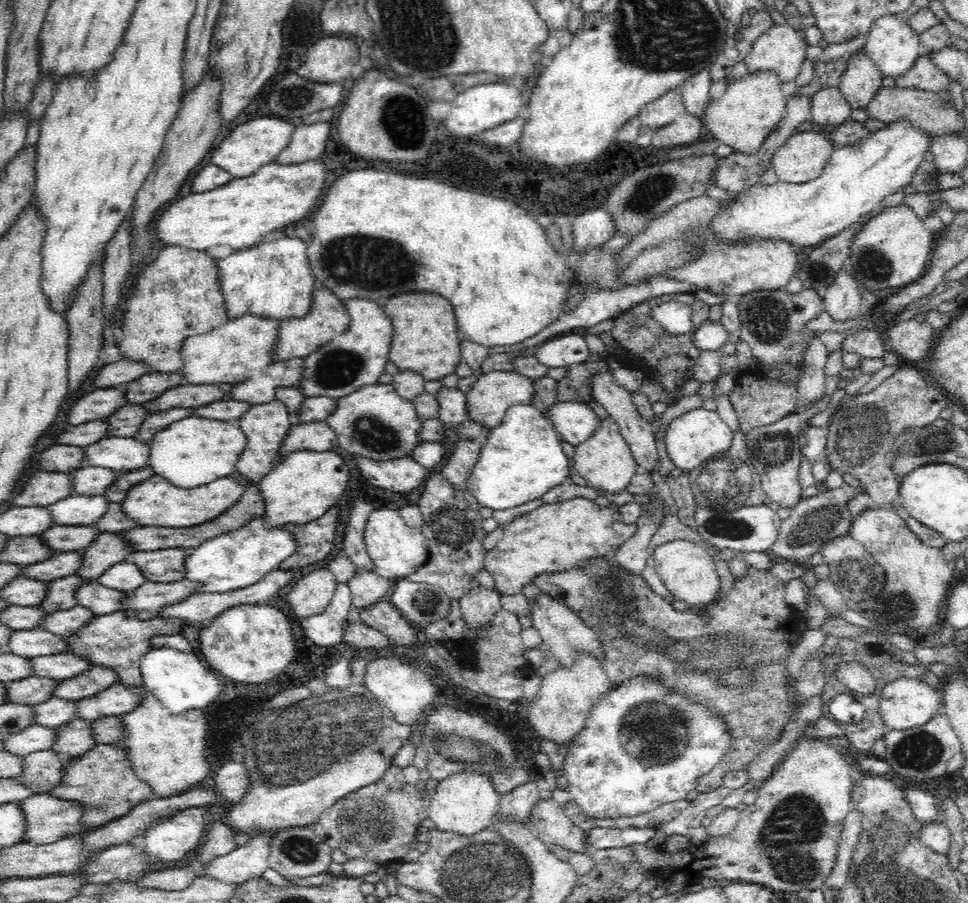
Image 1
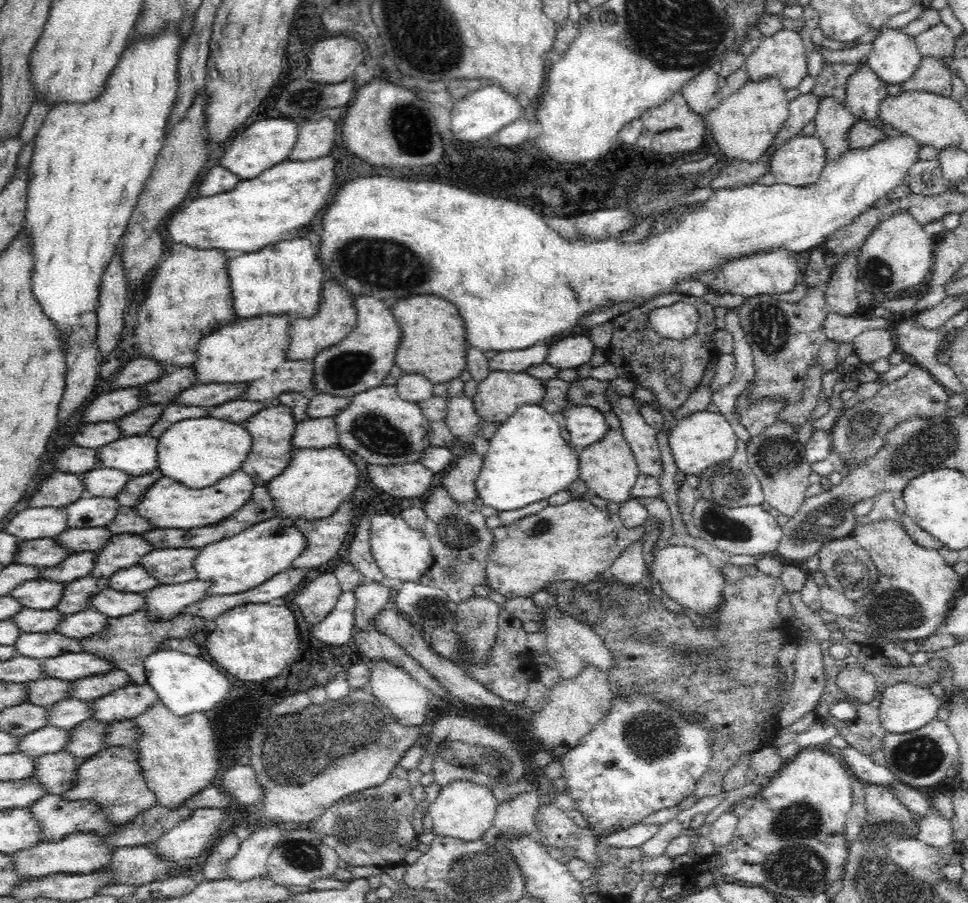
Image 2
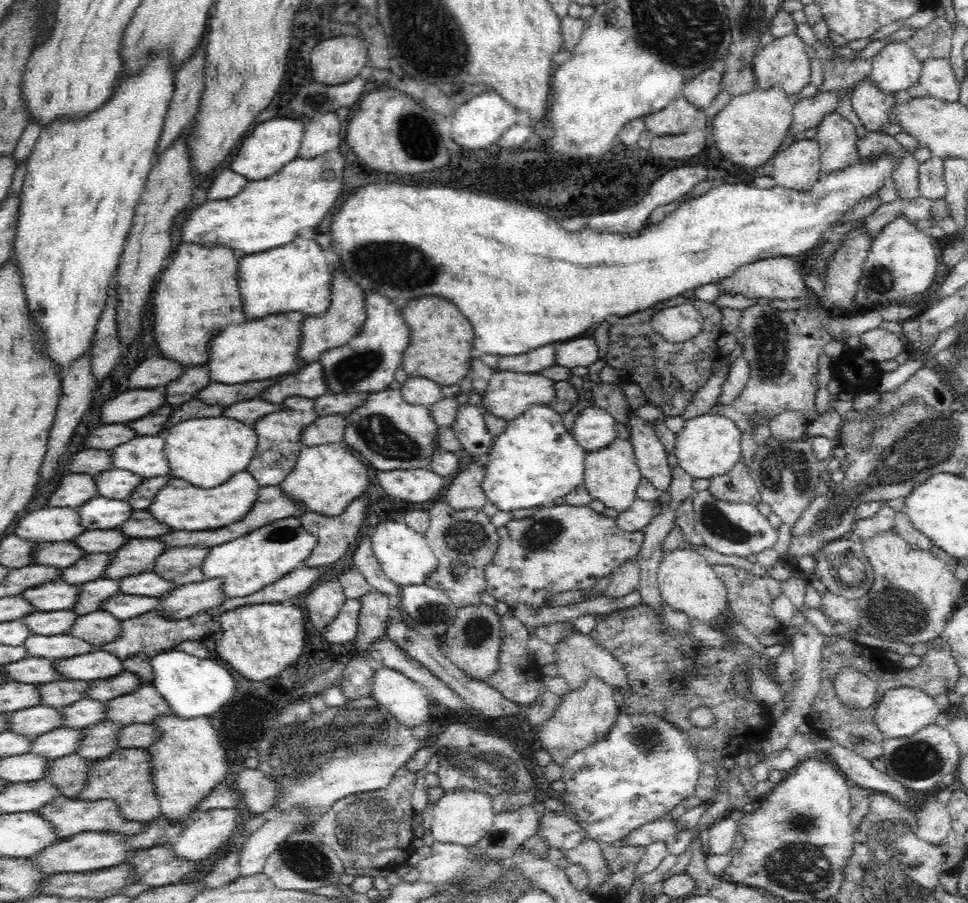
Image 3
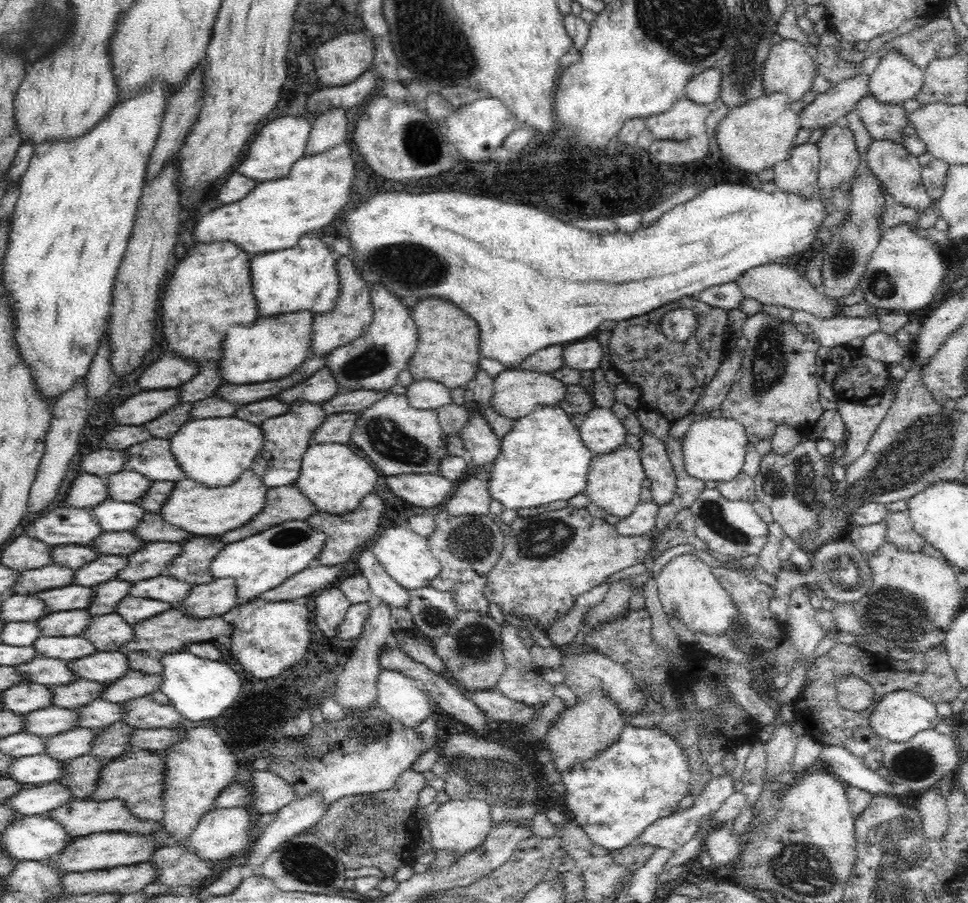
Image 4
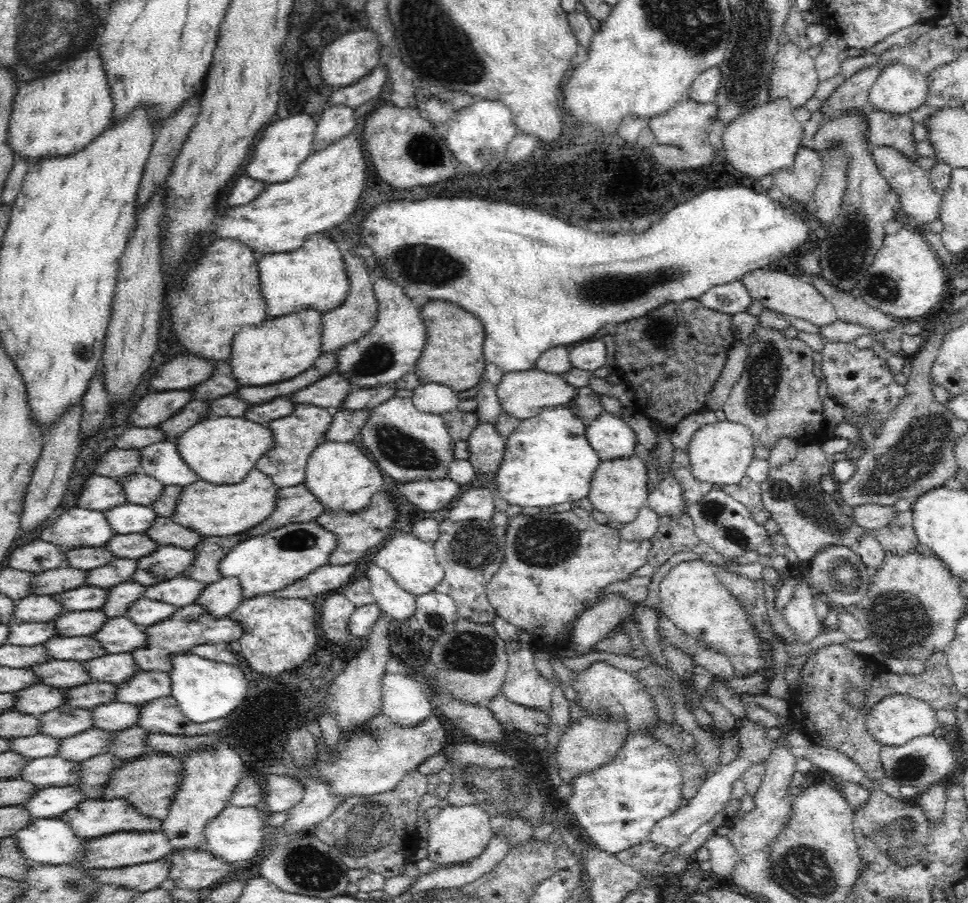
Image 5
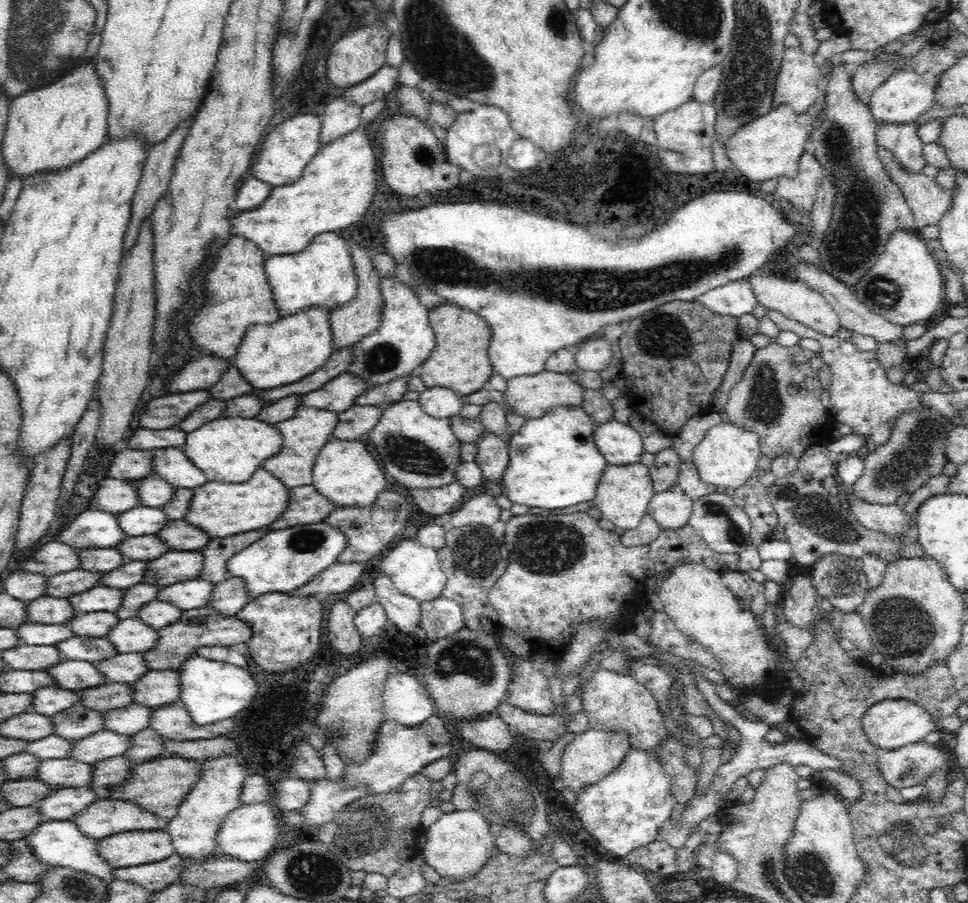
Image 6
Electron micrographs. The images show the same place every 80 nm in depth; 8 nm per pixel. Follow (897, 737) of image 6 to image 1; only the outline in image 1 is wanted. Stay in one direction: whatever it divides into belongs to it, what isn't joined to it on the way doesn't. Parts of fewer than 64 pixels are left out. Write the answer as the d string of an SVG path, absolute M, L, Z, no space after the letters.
M902 677L884 686L879 712L888 730L905 730L929 722L941 704L940 692L923 680Z

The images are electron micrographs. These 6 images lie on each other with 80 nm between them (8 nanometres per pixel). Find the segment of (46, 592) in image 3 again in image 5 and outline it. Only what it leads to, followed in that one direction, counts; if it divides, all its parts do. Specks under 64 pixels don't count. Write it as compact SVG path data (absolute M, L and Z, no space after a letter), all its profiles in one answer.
M80 586L58 594L51 594L66 611L101 610L106 602L107 589L97 586Z

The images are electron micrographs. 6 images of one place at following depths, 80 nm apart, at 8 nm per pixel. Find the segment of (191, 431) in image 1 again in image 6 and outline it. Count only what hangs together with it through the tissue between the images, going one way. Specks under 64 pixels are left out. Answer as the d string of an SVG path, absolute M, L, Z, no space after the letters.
M222 417L189 432L183 453L209 481L240 484L261 467L263 460L274 456L282 443L282 435L275 425L262 422L256 417Z

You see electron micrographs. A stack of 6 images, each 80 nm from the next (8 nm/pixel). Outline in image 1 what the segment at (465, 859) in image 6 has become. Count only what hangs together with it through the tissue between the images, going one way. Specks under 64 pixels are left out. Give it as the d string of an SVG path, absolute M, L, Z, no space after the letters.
M460 772L446 777L436 786L429 806L429 818L439 832L454 832L461 836L474 836L490 828L498 813L501 796L498 795L491 777L479 772Z

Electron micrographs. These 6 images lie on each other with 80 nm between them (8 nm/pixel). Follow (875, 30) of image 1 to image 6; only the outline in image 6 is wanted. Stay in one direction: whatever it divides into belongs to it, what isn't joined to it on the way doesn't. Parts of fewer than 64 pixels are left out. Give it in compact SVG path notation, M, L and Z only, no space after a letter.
M912 69L893 72L874 90L869 102L869 107L878 123L914 123L918 116L924 114L932 106L935 106L934 88L930 88L922 76Z

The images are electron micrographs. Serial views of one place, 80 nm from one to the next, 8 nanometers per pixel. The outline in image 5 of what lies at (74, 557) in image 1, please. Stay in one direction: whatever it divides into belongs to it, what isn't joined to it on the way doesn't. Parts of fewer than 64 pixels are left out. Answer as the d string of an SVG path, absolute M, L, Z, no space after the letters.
M114 557L110 562L102 564L101 567L94 567L87 571L85 584L109 589L121 582L132 581L132 575L136 570L136 561L130 558Z

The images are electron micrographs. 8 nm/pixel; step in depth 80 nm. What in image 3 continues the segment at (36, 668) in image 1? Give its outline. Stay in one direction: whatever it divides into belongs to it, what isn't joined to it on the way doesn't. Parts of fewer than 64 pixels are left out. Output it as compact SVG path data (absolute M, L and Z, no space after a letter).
M104 650L55 659L55 671L65 680L96 681L108 680L124 670L123 662L114 654Z

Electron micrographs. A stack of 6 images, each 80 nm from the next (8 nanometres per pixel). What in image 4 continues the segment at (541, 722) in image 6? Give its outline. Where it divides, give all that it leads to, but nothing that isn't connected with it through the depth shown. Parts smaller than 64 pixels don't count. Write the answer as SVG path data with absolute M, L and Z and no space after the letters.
M459 688L459 692L466 699L474 701L476 707L480 708L482 713L491 721L512 722L518 725L529 726L539 711L536 706L510 700L510 698L501 694L498 689L467 692Z

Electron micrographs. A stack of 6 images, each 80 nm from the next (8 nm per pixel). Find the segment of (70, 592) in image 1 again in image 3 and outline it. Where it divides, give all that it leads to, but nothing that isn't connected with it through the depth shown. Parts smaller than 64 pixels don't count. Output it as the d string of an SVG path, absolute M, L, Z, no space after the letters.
M104 577L86 582L86 584L79 584L77 587L79 588L77 599L71 611L80 616L100 610L107 598L121 592L118 579Z

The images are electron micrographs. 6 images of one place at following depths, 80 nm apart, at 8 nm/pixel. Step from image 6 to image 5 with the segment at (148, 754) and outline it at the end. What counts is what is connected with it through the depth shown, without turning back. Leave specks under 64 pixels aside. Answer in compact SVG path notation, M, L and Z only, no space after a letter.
M138 725L111 733L114 734L114 742L112 742L112 750L107 753L116 758L135 759L143 754L156 752L156 749L146 745L146 736L150 732Z

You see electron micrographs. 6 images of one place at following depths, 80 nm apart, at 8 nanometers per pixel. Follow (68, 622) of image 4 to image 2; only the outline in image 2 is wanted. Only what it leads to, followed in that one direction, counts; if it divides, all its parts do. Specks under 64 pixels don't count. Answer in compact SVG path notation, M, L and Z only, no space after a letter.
M22 607L18 613L9 619L17 624L21 632L54 632L57 630L57 624L66 618L66 614L62 614L55 609L52 610L36 610L33 608Z

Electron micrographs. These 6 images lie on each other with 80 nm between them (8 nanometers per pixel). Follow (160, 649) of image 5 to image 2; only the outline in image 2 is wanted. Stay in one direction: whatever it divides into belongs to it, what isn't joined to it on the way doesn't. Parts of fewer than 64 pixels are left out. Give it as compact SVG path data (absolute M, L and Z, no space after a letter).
M140 609L126 616L109 617L107 625L99 633L79 639L80 650L111 662L116 669L124 671L130 677L130 682L140 685L147 682L144 659L160 649L164 640L192 638L196 632L204 630L203 628L204 618L199 616L180 614L168 620L152 620L147 617L145 610Z

